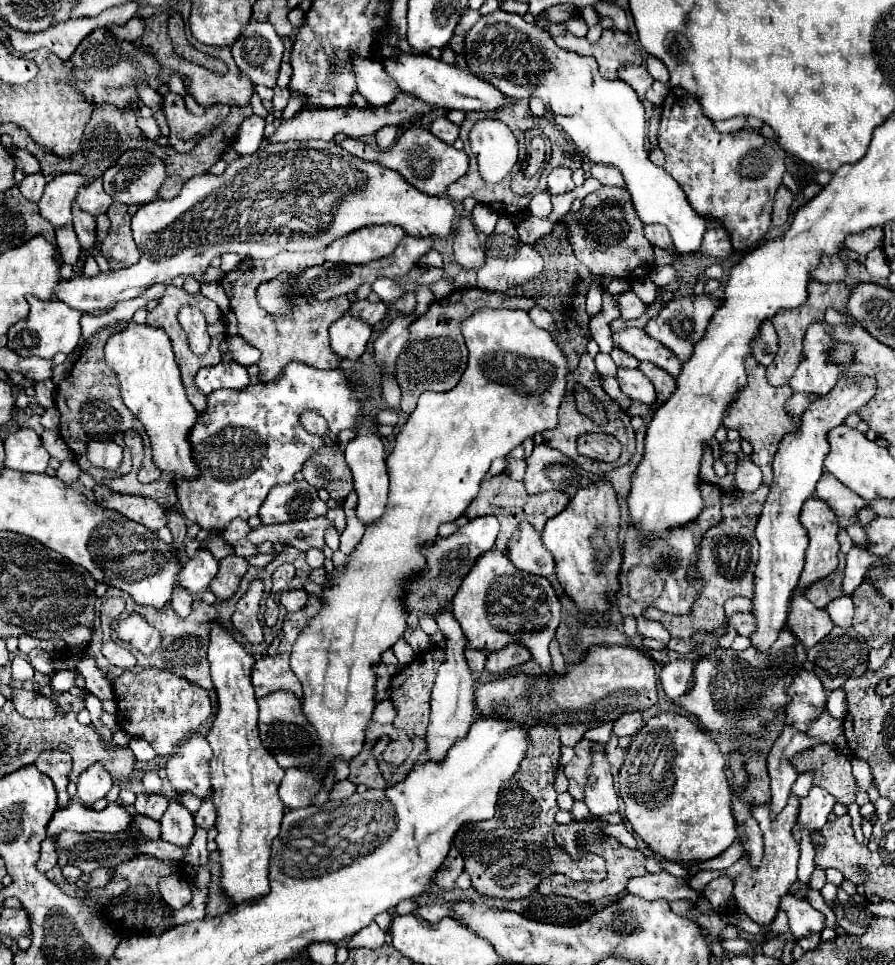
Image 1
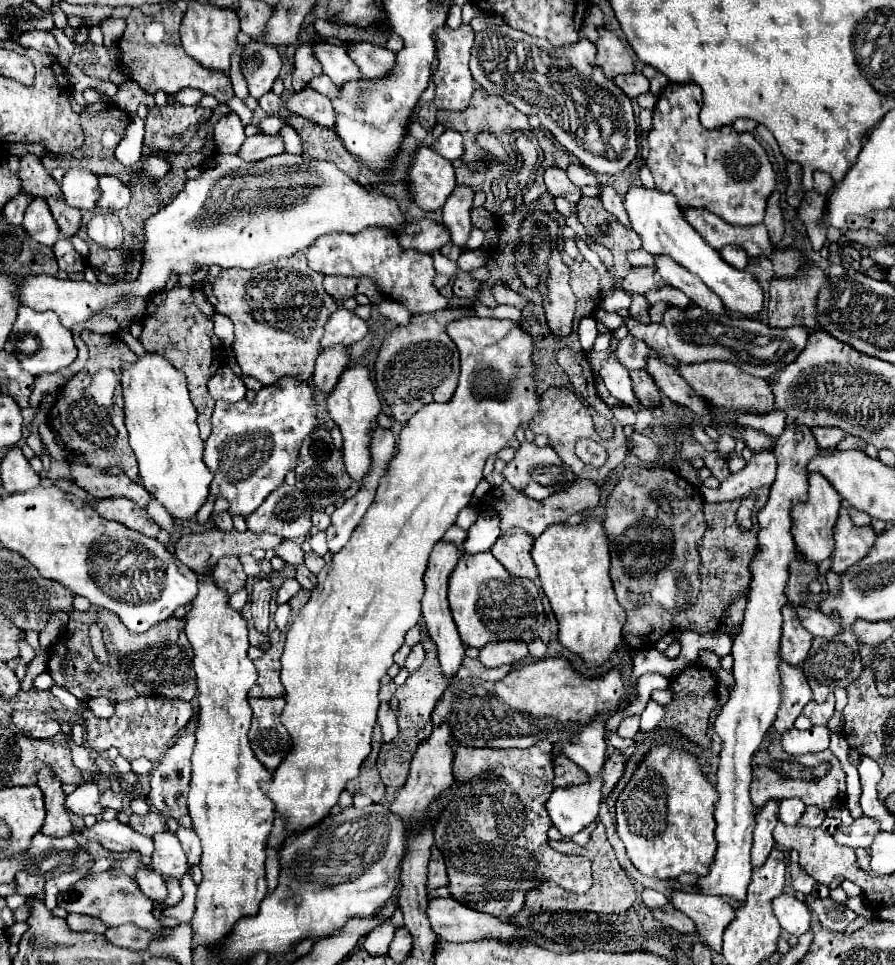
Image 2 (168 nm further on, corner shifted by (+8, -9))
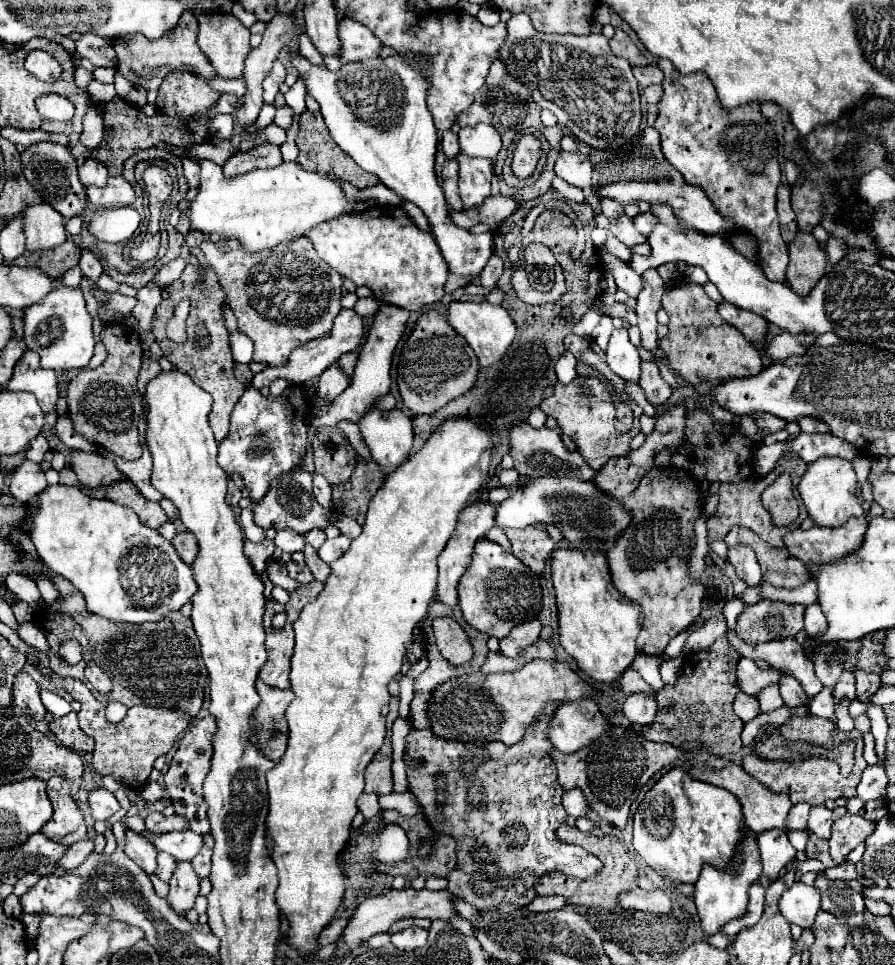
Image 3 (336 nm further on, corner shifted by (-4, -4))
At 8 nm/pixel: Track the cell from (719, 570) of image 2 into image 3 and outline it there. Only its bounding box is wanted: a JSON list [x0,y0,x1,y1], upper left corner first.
[708,467,808,547]

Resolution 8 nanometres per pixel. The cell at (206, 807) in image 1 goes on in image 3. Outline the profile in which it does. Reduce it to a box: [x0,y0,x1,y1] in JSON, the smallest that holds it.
[192,847,212,879]

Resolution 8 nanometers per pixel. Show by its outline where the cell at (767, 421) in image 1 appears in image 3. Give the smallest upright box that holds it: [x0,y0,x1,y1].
[658,275,764,386]

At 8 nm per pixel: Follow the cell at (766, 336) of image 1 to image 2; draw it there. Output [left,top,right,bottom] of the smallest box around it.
[630,304,812,378]

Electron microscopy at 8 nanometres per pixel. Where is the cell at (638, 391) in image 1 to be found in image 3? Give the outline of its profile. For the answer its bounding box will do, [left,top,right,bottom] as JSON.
[606,327,640,383]

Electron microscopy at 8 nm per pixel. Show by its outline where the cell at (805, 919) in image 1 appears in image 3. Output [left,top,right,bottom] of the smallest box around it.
[780,881,820,929]

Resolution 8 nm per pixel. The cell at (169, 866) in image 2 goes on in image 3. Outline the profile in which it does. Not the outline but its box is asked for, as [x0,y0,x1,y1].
[166,861,200,917]

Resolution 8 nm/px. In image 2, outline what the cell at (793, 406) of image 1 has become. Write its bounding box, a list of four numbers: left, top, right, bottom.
[740,410,786,438]

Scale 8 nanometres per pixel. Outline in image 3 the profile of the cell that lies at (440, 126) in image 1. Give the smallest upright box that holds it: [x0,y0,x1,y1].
[458,125,502,159]

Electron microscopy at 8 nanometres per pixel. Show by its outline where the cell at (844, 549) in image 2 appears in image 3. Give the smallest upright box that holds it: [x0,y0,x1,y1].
[784,517,868,565]

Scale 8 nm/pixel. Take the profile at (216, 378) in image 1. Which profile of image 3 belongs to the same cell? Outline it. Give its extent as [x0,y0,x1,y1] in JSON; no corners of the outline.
[250,309,364,389]

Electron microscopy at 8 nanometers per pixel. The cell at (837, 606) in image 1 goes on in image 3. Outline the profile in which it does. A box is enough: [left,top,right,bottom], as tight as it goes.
[804,605,826,635]

